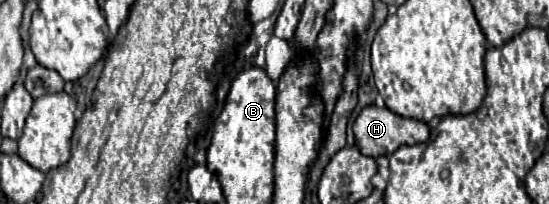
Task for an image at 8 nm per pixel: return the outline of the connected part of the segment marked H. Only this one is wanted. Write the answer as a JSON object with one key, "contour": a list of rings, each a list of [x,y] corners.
{"contour":[[[368,105],[362,109],[362,113],[354,121],[354,135],[360,151],[368,157],[380,157],[380,155],[392,155],[400,145],[416,145],[422,141],[428,141],[430,137],[430,127],[422,121],[416,119],[406,119],[400,117],[386,107],[376,107]]]}

